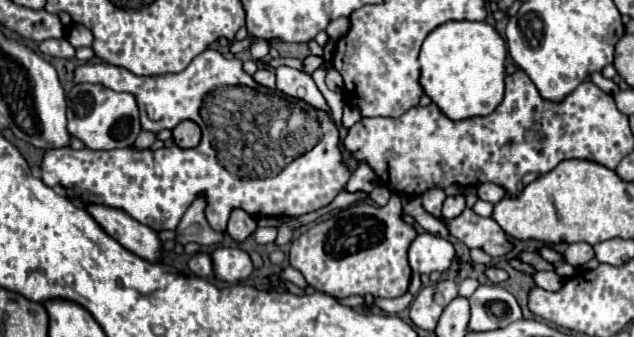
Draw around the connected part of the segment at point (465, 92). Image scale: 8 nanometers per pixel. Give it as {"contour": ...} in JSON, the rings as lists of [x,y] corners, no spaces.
{"contour":[[[445,22],[421,46],[421,86],[451,120],[491,114],[503,100],[505,56],[503,38],[487,22]]]}

